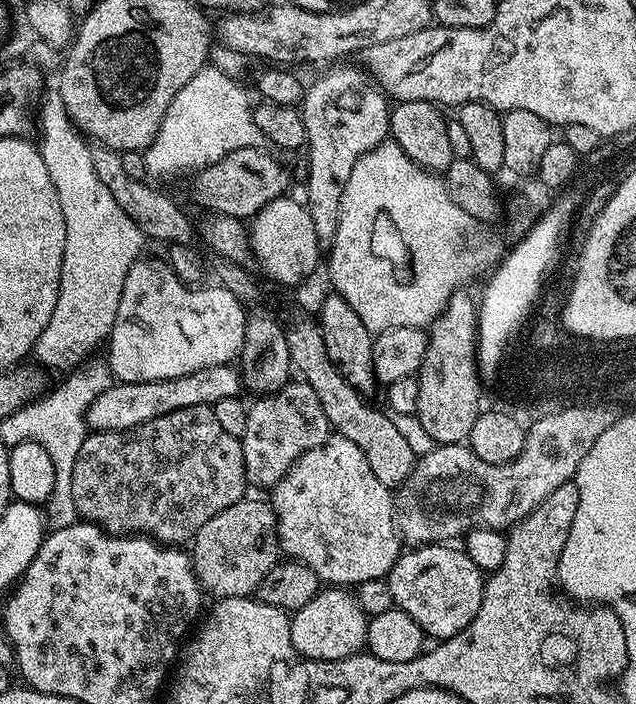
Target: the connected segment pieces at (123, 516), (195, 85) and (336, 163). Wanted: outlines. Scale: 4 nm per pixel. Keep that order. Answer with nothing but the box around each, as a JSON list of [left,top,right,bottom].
[[74,404,249,546],[144,67,265,177],[302,66,390,249]]

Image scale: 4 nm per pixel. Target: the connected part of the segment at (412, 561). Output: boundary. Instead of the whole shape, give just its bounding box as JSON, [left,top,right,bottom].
[386,542,486,641]

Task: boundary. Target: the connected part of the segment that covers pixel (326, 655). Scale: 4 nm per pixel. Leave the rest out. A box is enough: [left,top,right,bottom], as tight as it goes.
[288,586,370,660]

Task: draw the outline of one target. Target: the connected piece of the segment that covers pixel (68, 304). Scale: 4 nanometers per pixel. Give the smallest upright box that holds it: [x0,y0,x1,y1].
[34,95,146,374]

